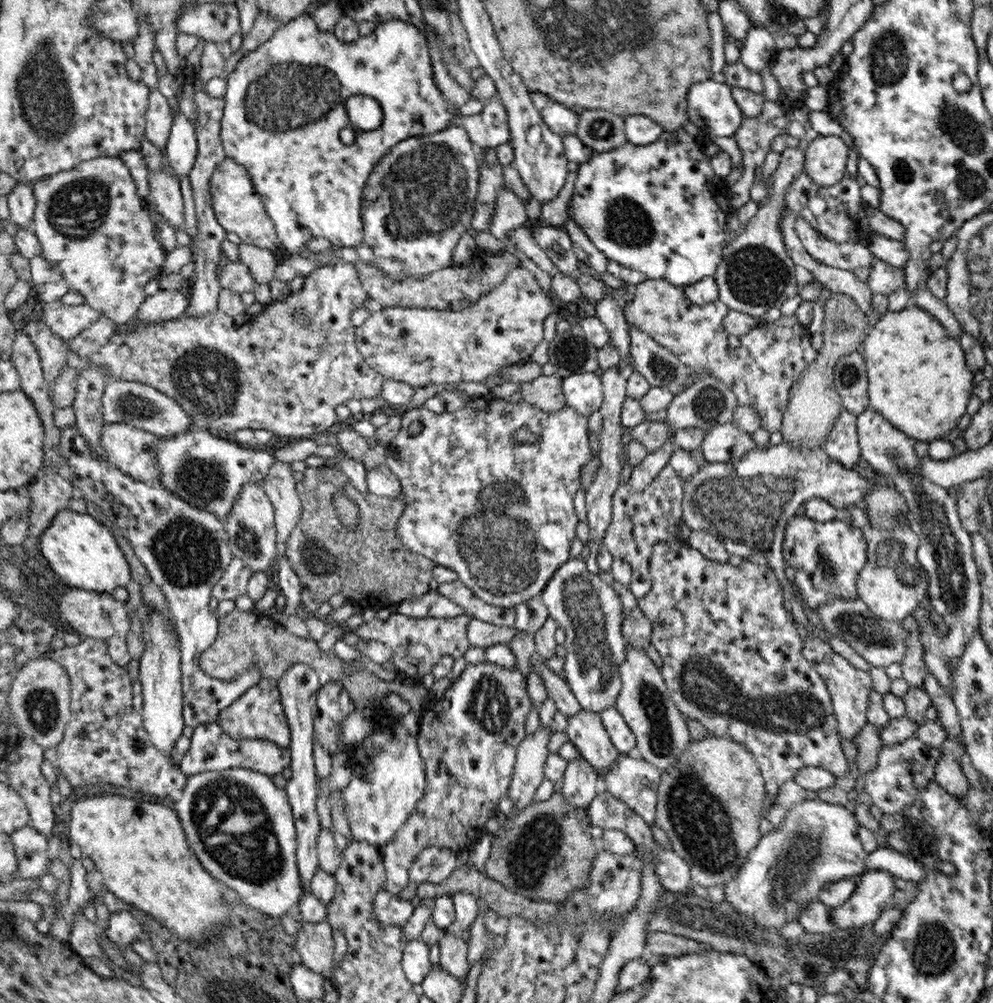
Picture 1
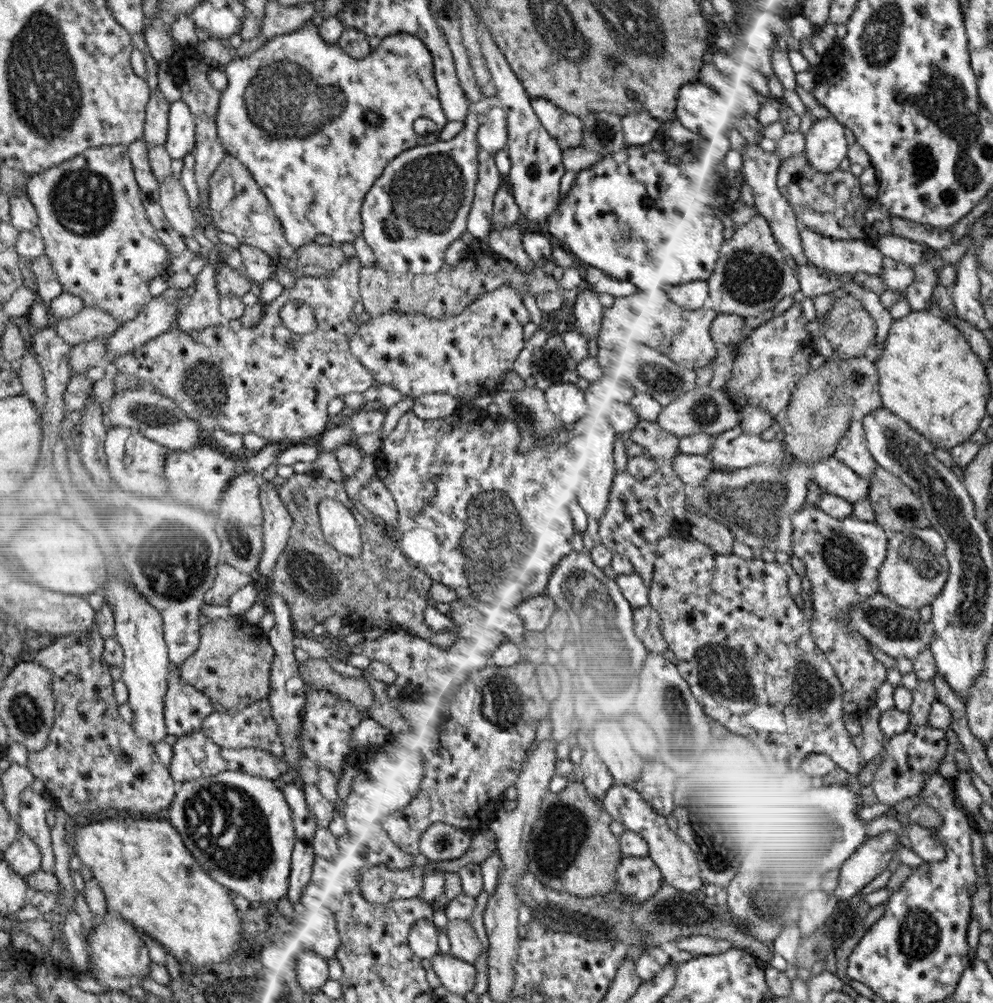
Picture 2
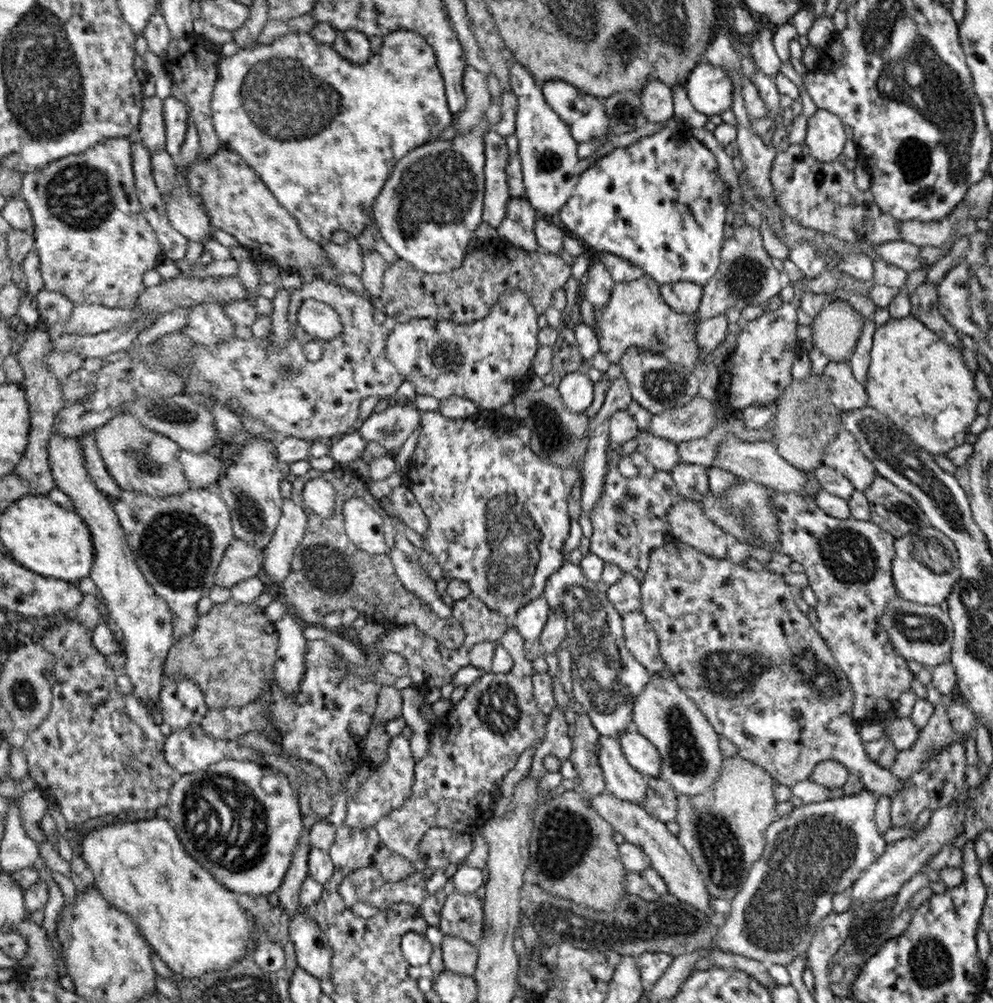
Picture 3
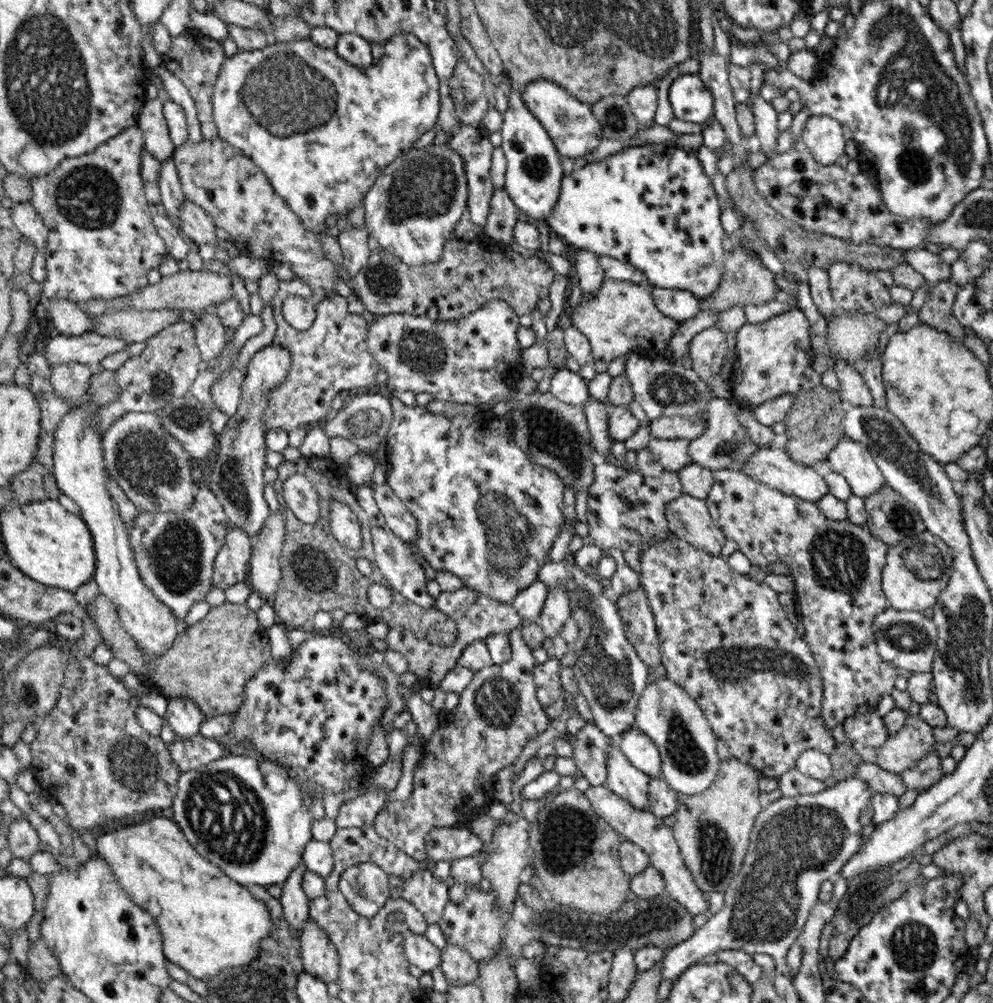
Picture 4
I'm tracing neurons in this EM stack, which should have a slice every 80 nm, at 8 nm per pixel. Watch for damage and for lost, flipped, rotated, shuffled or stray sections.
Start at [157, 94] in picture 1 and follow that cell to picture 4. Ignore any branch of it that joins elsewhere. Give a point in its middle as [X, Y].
[154, 123]

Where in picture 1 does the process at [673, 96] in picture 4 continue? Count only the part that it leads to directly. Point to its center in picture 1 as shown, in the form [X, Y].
[713, 110]

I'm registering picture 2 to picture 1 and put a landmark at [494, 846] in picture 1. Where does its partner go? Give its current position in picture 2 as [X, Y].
[507, 833]

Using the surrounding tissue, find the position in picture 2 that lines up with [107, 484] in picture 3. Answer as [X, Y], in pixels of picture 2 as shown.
[113, 496]

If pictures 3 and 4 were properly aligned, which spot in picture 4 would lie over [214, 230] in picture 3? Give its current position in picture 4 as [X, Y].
[214, 227]

